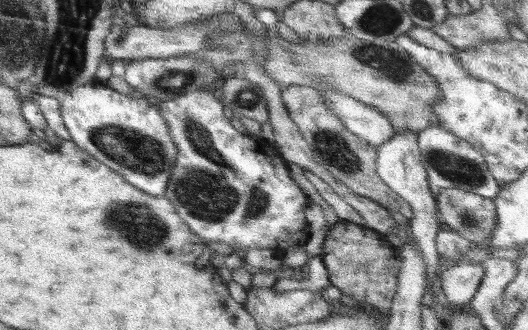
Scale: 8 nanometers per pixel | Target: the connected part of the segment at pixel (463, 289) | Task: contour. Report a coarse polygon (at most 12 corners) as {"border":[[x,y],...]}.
{"border":[[468,261],[448,264],[441,287],[454,308],[470,304],[485,276]]}

